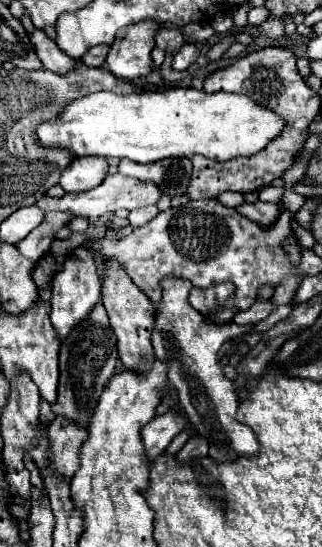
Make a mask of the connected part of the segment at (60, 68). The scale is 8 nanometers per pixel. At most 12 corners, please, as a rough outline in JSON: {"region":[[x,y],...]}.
{"region":[[43,30],[31,42],[45,70],[69,74],[79,60],[67,56]]}

